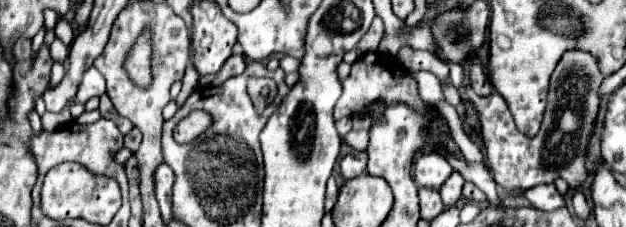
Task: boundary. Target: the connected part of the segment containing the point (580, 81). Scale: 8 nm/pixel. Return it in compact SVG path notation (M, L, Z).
M581 49L565 51L559 59L559 65L553 69L549 79L547 93L547 109L541 121L541 129L535 137L523 137L517 131L513 115L499 93L491 93L491 97L479 97L473 93L471 80L465 76L461 65L447 61L449 77L459 91L462 101L471 101L481 113L481 137L485 145L487 167L495 179L495 183L507 193L521 193L541 183L553 183L557 177L563 177L571 183L571 189L581 187L589 175L587 171L587 147L593 135L595 119L601 103L601 83L603 73L599 69L599 61Z

